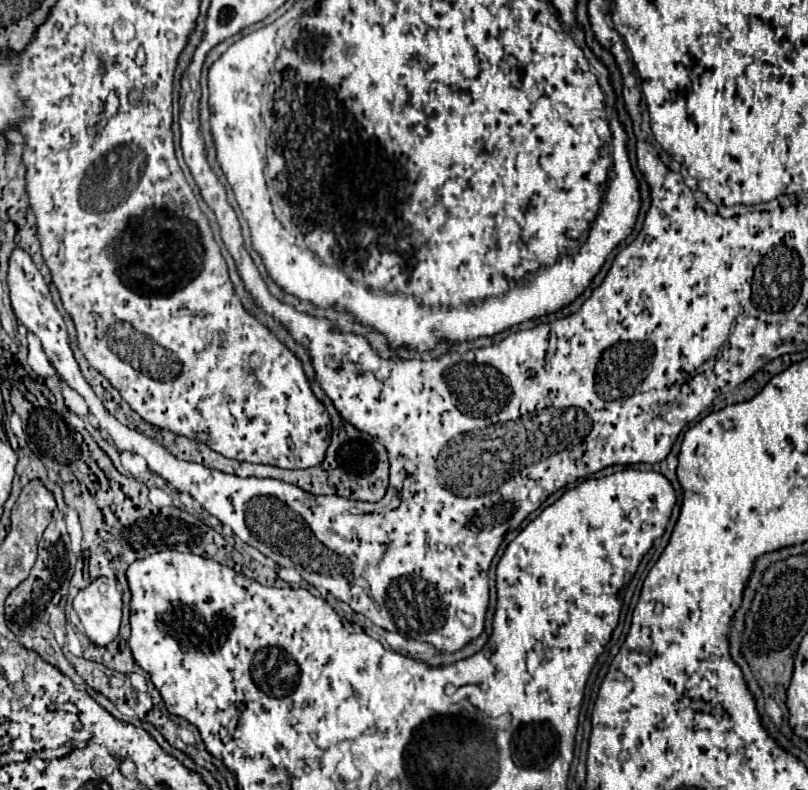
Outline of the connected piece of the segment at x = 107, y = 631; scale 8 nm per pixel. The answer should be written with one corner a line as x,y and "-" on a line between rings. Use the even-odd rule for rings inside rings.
99,577
89,587
81,589
73,599
87,639
97,647
107,647
119,633
121,619
121,593
115,581

